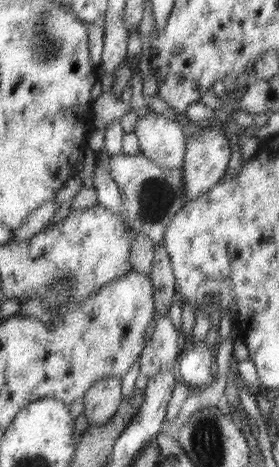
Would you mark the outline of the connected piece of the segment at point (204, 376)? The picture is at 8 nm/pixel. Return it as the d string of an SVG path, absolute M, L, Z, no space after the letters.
M205 342L185 344L178 358L177 375L184 382L188 382L192 390L202 391L213 384L213 364L213 352Z

